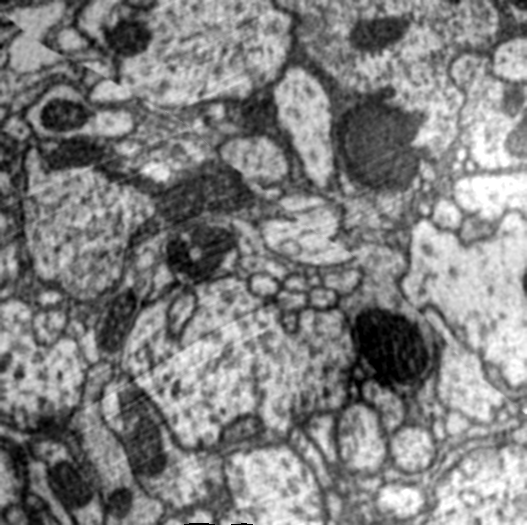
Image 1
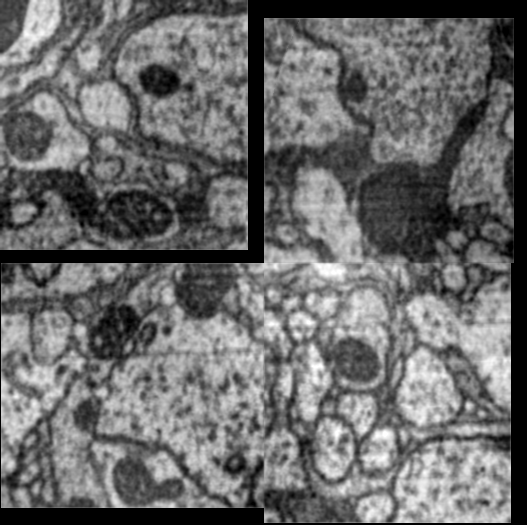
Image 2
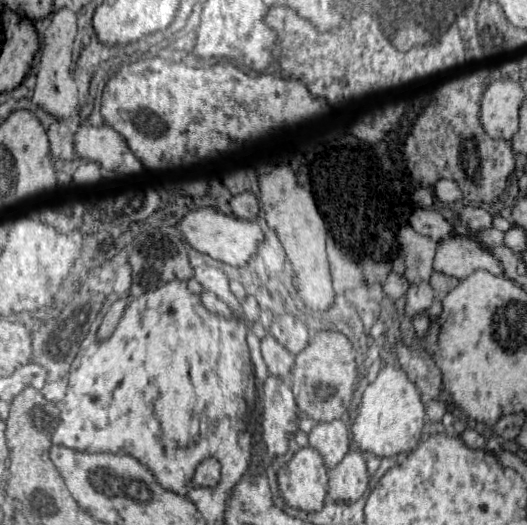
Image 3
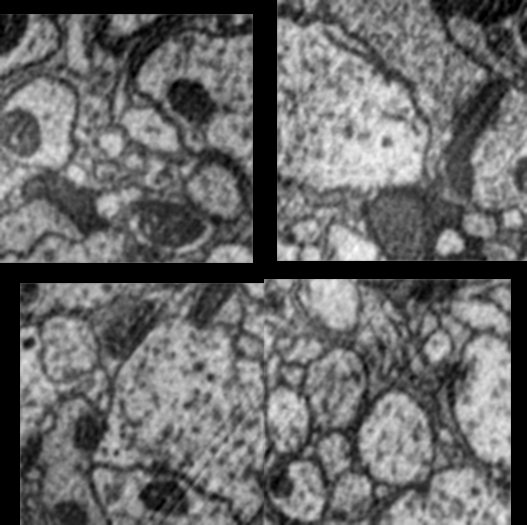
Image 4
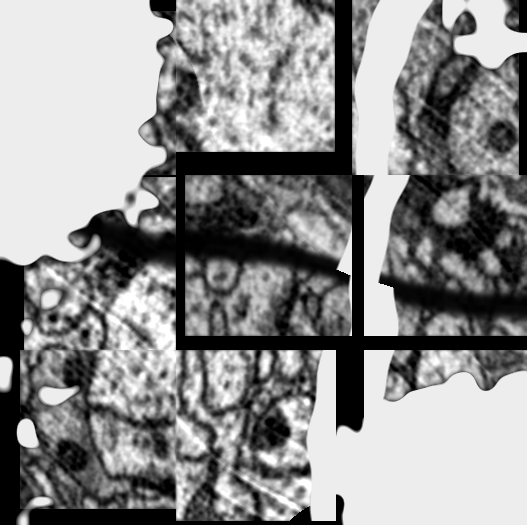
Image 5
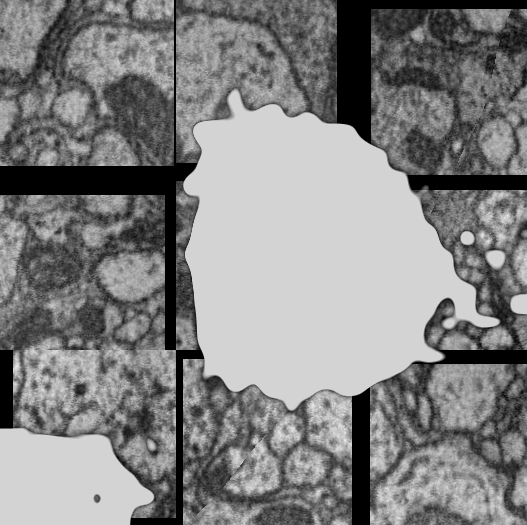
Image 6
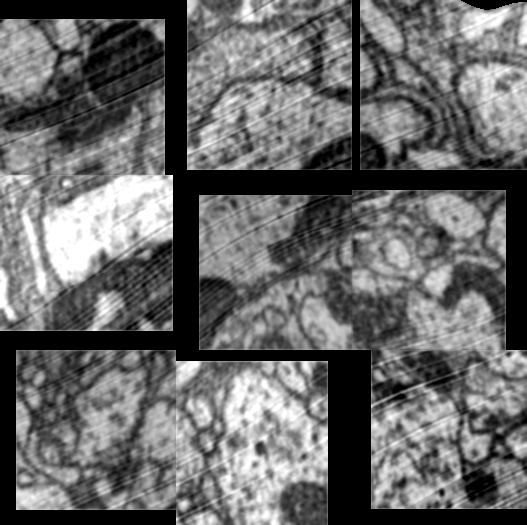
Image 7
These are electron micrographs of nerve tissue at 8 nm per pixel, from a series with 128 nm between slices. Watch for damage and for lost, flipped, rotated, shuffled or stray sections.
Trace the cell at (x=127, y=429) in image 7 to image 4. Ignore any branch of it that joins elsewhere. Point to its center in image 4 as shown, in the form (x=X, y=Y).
(x=436, y=348)

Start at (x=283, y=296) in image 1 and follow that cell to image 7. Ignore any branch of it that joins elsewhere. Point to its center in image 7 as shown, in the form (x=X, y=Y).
(x=320, y=406)

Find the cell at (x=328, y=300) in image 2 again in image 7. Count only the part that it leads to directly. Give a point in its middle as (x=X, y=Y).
(x=199, y=407)

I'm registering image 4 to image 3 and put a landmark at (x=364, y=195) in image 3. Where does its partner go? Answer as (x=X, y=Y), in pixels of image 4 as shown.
(x=422, y=224)

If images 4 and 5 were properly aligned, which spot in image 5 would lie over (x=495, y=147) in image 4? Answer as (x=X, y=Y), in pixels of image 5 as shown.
(x=475, y=120)

